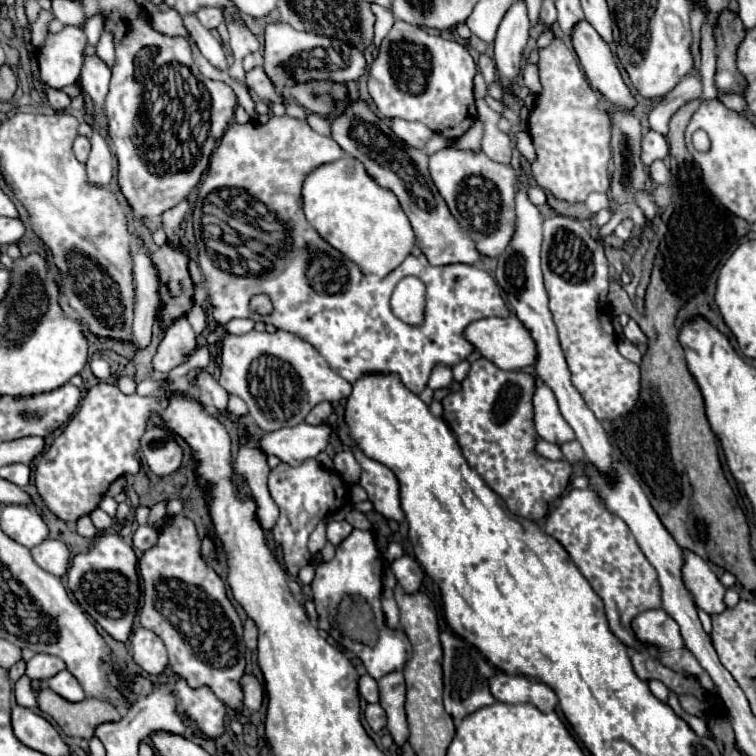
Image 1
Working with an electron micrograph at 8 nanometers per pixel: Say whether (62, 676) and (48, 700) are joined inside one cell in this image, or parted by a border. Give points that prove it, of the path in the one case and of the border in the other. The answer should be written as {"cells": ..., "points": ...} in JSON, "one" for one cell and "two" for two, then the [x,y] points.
{"cells":"two","points":[[42,685],[47,686],[50,690],[55,691],[57,695],[61,695],[63,699],[73,703],[83,701],[86,698]]}

